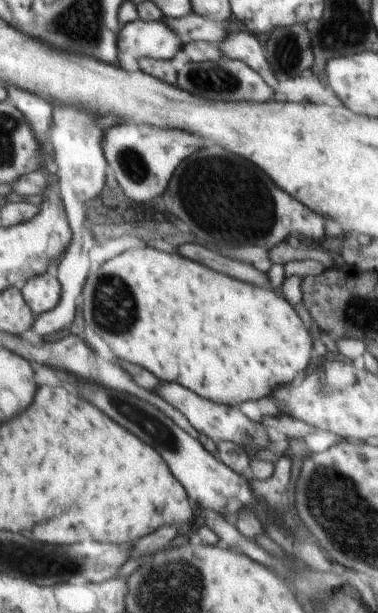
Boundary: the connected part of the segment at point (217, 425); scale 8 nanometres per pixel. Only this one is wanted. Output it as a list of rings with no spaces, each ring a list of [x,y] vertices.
[[[161,381],[159,388],[156,387],[152,392],[162,397],[168,404],[176,407],[178,412],[181,412],[186,420],[200,433],[206,434],[208,438],[212,438],[215,443],[220,441],[232,441],[242,444],[246,438],[250,438],[250,434],[246,432],[246,422],[248,417],[243,409],[229,407],[214,401],[198,396],[198,393],[191,391],[189,388],[178,383],[167,383]]]

